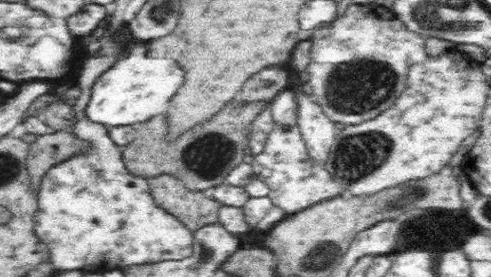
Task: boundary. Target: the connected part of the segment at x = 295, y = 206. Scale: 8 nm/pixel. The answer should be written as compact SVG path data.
M287 89L268 103L274 118L274 129L267 136L261 153L254 155L250 163L255 178L268 187L268 199L271 200L271 204L285 209L289 214L302 212L323 201L339 198L343 193L339 189L339 184L329 177L324 164L313 160L309 155L305 140L297 126L294 98L294 93Z

